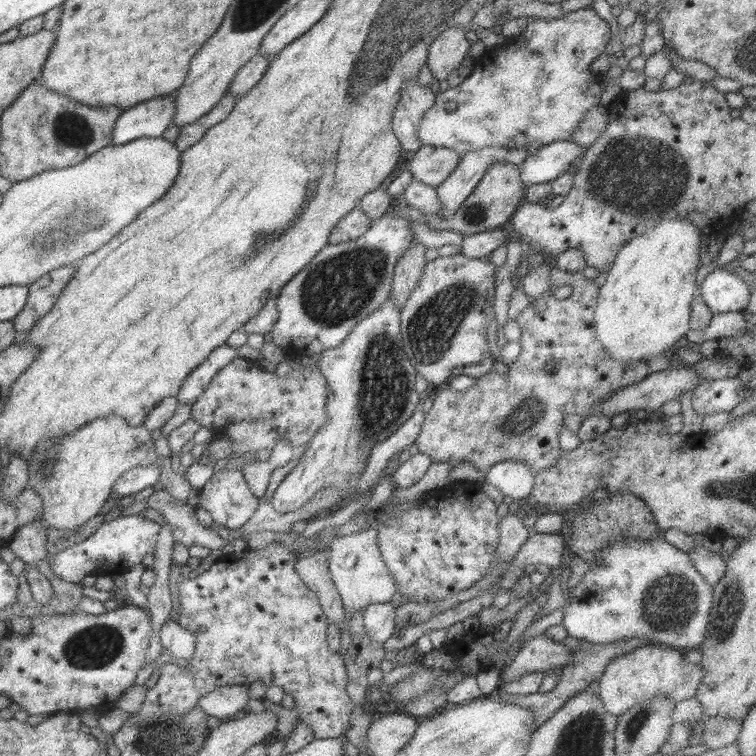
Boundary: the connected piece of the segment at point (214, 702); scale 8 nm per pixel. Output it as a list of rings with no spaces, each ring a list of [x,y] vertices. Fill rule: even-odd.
[[[223,685],[200,696],[196,705],[200,706],[200,709],[204,710],[208,716],[231,718],[239,710],[246,710],[248,699],[247,686]]]

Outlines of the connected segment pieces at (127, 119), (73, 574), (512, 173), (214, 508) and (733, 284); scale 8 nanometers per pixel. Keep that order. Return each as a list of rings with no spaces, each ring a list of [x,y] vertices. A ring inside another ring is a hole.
[[[174,95],[150,98],[126,108],[116,118],[109,145],[122,145],[141,137],[161,136],[173,122]]]
[[[138,514],[117,517],[98,526],[83,542],[49,554],[46,559],[50,571],[67,582],[79,583],[89,574],[122,575],[128,566],[139,564],[147,554],[154,556],[159,529],[160,524],[145,520]]]
[[[495,161],[483,173],[471,194],[461,203],[455,214],[443,220],[439,216],[428,215],[424,222],[433,230],[454,230],[462,235],[470,235],[485,229],[495,229],[507,222],[523,202],[526,184],[520,177],[520,166],[505,161]]]
[[[218,465],[198,490],[197,507],[209,512],[214,524],[239,529],[251,518],[259,501],[246,485],[240,468]]]
[[[716,269],[705,275],[697,288],[697,295],[713,315],[727,312],[742,312],[752,292],[739,276],[726,270]]]

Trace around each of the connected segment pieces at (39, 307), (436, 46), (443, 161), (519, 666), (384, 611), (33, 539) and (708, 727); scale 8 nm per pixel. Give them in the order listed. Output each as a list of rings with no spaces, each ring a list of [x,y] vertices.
[[[76,264],[59,266],[29,284],[25,306],[12,319],[15,342],[23,340],[35,322],[51,310],[63,288],[67,286],[67,283],[73,277],[76,267]]]
[[[449,26],[431,41],[425,64],[435,80],[446,80],[466,57],[470,44],[464,32],[460,26]]]
[[[421,145],[407,163],[407,169],[415,180],[436,187],[455,168],[459,154],[454,150]]]
[[[540,634],[529,639],[515,654],[509,665],[498,670],[499,684],[521,678],[524,674],[549,671],[556,666],[565,666],[572,652],[563,649],[560,642],[553,641]]]
[[[389,602],[368,604],[362,610],[362,623],[369,638],[383,644],[394,632],[394,608]]]
[[[41,518],[19,527],[5,545],[23,563],[34,565],[46,558],[46,527]]]
[[[715,715],[704,719],[702,727],[703,735],[699,744],[707,746],[707,750],[717,750],[717,748],[736,742],[742,721]]]

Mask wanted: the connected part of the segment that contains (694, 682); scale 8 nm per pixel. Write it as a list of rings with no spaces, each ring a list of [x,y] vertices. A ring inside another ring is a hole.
[[[648,643],[607,662],[598,678],[598,696],[606,712],[617,718],[631,705],[641,700],[650,701],[659,695],[667,695],[674,704],[690,699],[698,689],[703,675],[704,668],[700,664],[689,663],[684,651],[659,643]]]

